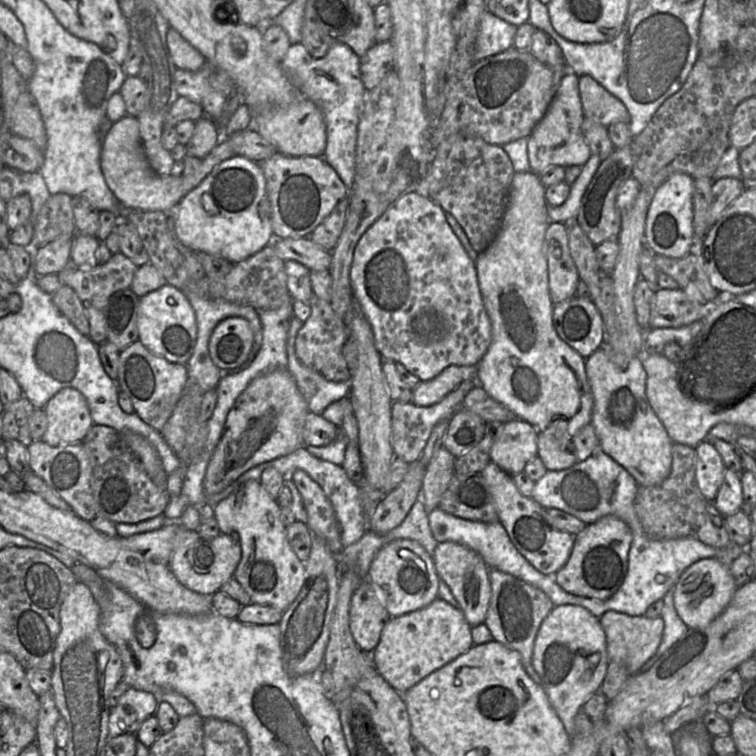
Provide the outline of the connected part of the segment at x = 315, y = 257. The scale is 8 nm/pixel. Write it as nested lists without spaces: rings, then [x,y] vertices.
[[[309,237],[276,239],[269,244],[284,261],[294,260],[310,271],[325,271],[330,268],[331,252],[315,244]]]

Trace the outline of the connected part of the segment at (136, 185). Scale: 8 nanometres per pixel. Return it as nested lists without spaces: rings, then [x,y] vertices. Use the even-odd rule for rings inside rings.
[[[126,115],[113,123],[110,130],[103,134],[101,151],[101,169],[107,186],[127,210],[172,212],[180,201],[212,171],[212,169],[235,155],[231,142],[220,142],[201,160],[200,167],[192,175],[175,177],[160,176],[151,168],[140,137],[137,117]]]

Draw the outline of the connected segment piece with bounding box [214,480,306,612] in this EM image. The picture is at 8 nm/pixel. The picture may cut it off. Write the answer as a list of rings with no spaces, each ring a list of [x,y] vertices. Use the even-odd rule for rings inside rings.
[[[248,480],[214,506],[214,517],[221,533],[239,534],[242,556],[234,577],[250,596],[251,602],[284,612],[304,585],[306,567],[288,542],[277,500],[267,492],[260,480]]]

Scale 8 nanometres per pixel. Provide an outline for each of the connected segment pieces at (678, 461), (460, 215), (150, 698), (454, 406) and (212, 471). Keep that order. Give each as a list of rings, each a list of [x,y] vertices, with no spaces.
[[[673,443],[669,476],[657,486],[639,486],[634,502],[635,512],[648,537],[654,540],[695,536],[695,521],[709,502],[701,493],[695,473],[695,448]]]
[[[454,133],[445,139],[434,153],[426,176],[422,180],[411,181],[411,189],[438,203],[445,212],[452,214],[466,233],[477,253],[486,250],[496,237],[504,212],[515,170],[512,162],[500,145],[493,145],[471,135]]]
[[[129,687],[119,698],[117,706],[110,710],[108,722],[109,738],[125,733],[136,735],[136,732],[145,719],[155,714],[158,703],[159,702],[157,702],[156,697],[152,693]]]
[[[477,375],[476,378],[463,380],[456,389],[432,406],[417,406],[412,402],[393,402],[391,444],[394,456],[408,464],[418,460],[435,425],[442,420],[450,419],[458,410],[463,408],[464,398],[477,384],[479,384]]]
[[[274,369],[252,380],[229,411],[203,481],[206,496],[220,493],[251,468],[304,446],[307,402],[287,369]]]

